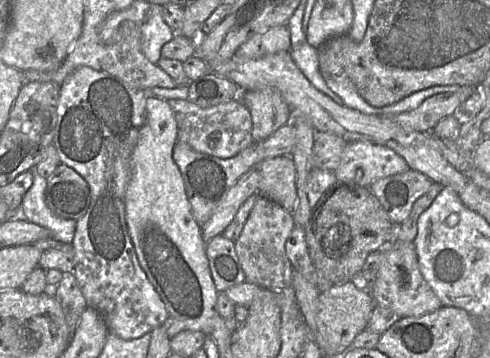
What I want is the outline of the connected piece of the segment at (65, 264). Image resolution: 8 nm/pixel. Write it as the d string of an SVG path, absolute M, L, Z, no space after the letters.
M48 237L34 242L33 245L40 252L38 267L45 270L54 268L62 272L73 272L75 267L73 244Z

